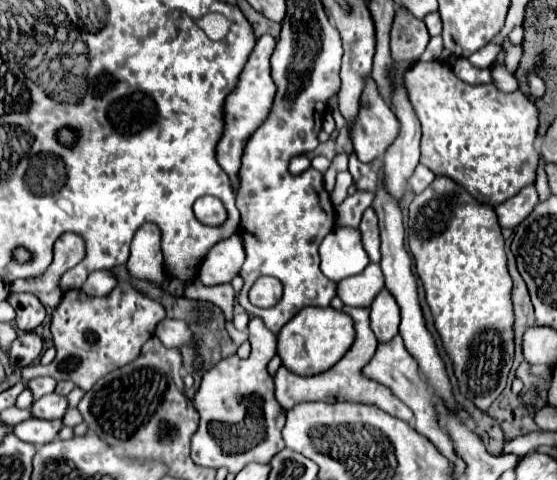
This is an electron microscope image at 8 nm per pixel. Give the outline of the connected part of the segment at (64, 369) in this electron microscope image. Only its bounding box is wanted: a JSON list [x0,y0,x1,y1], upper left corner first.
[22,282,166,392]

